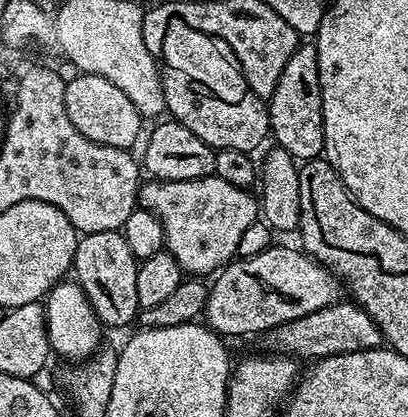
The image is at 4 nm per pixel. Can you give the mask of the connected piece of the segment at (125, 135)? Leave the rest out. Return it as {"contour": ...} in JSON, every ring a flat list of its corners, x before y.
{"contour":[[80,73,73,80,65,82,64,100,66,113,74,129,78,129,82,137,107,147,135,148,136,138,140,135,142,117,138,109,134,109,134,101,130,101,130,97,126,97,126,93,118,89,118,85,106,81,106,77]]}

